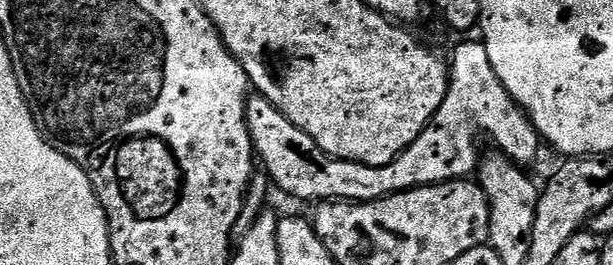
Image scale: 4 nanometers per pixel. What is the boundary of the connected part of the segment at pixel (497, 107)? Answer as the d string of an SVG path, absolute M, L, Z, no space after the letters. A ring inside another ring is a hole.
M477 38L474 39L460 44L455 49L454 56L449 56L450 84L444 101L437 113L431 117L430 124L422 130L420 137L416 137L416 141L412 141L412 145L408 145L406 151L401 151L388 165L373 167L356 161L337 159L324 153L324 149L320 149L320 145L316 145L316 141L312 141L308 133L296 129L296 125L292 125L292 121L288 121L288 117L277 111L265 97L257 93L251 94L246 101L246 124L250 139L254 143L255 156L260 160L261 168L263 165L270 174L269 182L271 184L274 182L284 194L291 195L294 199L343 203L367 203L401 191L411 191L417 187L451 183L454 179L465 179L475 174L480 162L478 131L483 131L498 146L495 148L513 163L527 165L526 163L532 162L538 155L538 143L540 144L538 130L530 124L530 118L510 96L508 89L504 89L500 77L496 77L496 69L492 69L492 61L488 61L488 49L485 43Z

